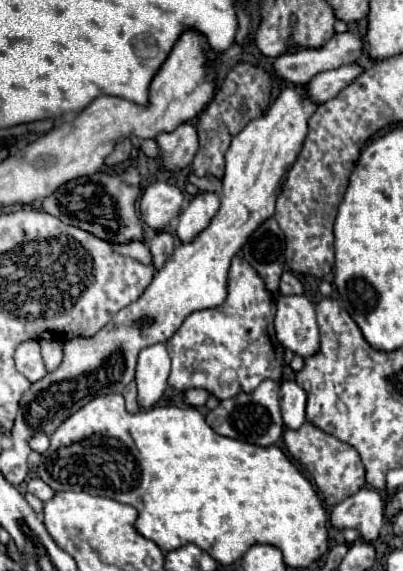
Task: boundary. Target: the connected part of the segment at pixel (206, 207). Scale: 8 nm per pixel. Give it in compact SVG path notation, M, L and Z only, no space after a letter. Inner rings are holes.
M198 193L178 217L176 235L182 243L190 243L200 231L204 231L210 219L216 215L220 199L214 193Z

